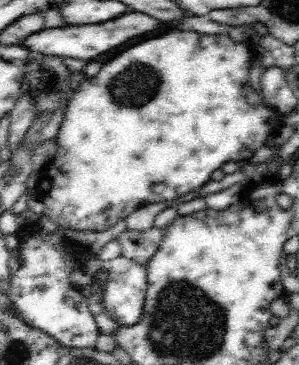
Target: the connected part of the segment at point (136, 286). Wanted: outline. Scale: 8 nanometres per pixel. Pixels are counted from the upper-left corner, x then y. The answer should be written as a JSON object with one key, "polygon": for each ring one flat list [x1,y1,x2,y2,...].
{"polygon":[[122,255,112,260,105,260,103,267,110,271,103,299,106,314,116,325,129,327,137,323,141,319,142,305,145,304,146,266]]}

